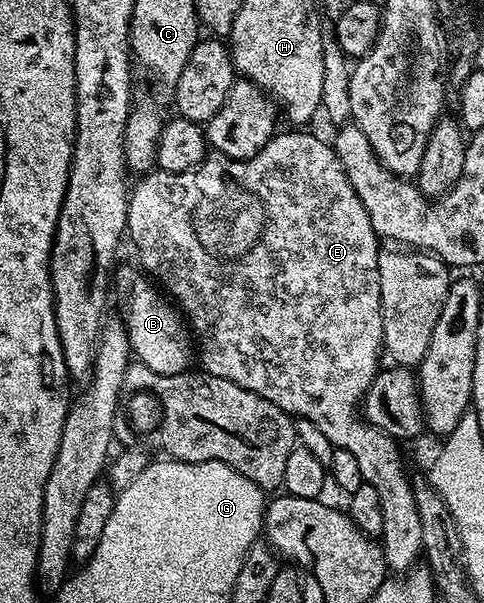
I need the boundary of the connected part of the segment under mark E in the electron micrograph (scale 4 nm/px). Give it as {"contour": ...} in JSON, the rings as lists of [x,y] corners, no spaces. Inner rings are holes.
{"contour":[[[308,131],[292,132],[296,133],[277,132],[272,140],[266,143],[266,147],[258,151],[258,155],[245,161],[212,155],[204,164],[197,165],[190,171],[168,173],[165,169],[157,168],[143,174],[137,180],[140,181],[137,185],[135,182],[128,198],[126,237],[127,240],[132,240],[132,245],[140,256],[141,267],[149,273],[147,276],[175,302],[186,318],[191,336],[198,346],[198,361],[204,364],[201,365],[203,372],[230,379],[230,383],[238,383],[238,387],[254,391],[254,395],[262,395],[262,399],[270,399],[270,403],[282,407],[282,411],[286,411],[293,418],[310,419],[310,423],[314,423],[322,431],[322,435],[330,439],[333,447],[350,451],[350,455],[358,459],[358,468],[362,471],[364,484],[374,487],[374,491],[378,491],[378,499],[382,502],[382,531],[379,540],[384,547],[384,558],[393,574],[403,575],[422,557],[422,519],[418,519],[418,507],[414,503],[413,478],[408,477],[407,471],[404,470],[404,457],[396,446],[399,445],[397,438],[369,425],[360,410],[366,391],[381,368],[380,357],[382,358],[384,353],[382,299],[378,279],[378,259],[382,245],[370,223],[370,215],[366,213],[362,199],[350,183],[335,148],[312,133],[304,133]]]}

